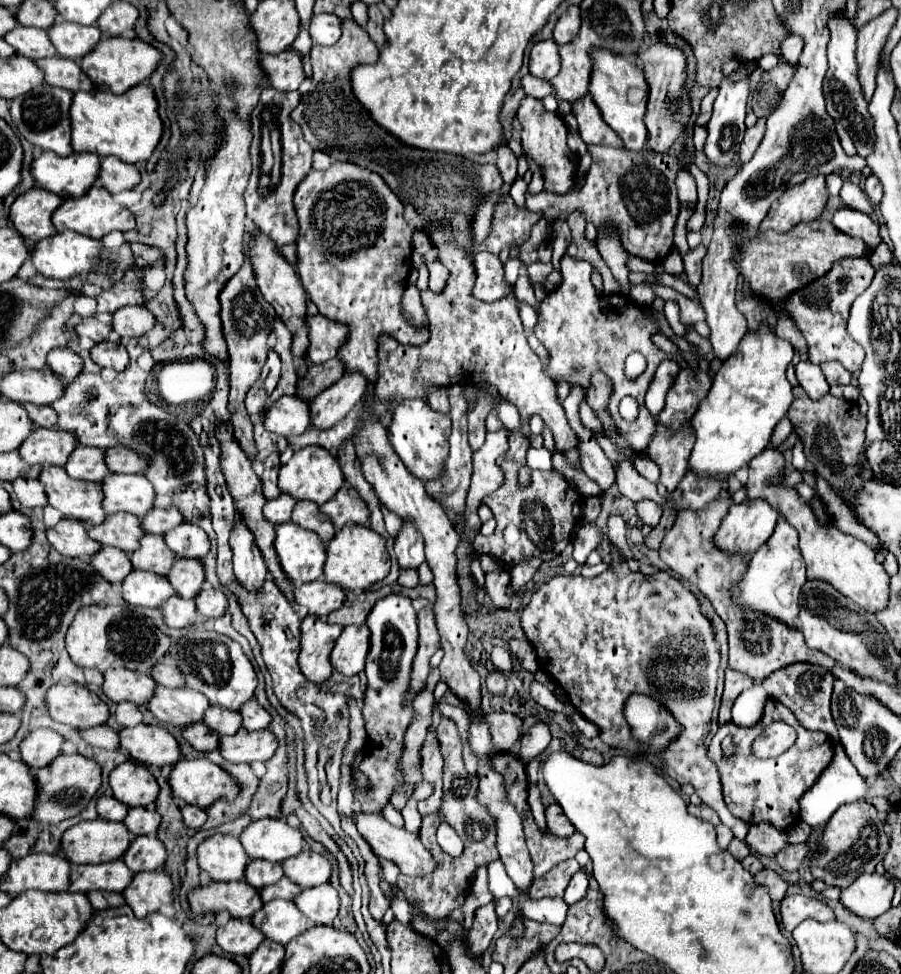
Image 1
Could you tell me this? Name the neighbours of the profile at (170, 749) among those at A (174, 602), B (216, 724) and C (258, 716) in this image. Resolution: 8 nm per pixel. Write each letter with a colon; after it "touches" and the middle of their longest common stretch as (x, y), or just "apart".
A: apart
B: apart
C: apart

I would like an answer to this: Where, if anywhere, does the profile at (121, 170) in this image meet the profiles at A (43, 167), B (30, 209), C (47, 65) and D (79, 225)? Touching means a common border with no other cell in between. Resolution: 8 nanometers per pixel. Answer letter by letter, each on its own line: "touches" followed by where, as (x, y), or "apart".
A: touches (98, 170)
B: apart
C: apart
D: touches (104, 189)

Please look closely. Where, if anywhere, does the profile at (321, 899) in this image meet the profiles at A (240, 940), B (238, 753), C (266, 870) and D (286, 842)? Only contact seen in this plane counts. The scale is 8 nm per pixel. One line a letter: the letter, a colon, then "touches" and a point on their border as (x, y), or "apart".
A: apart
B: apart
C: apart
D: apart

